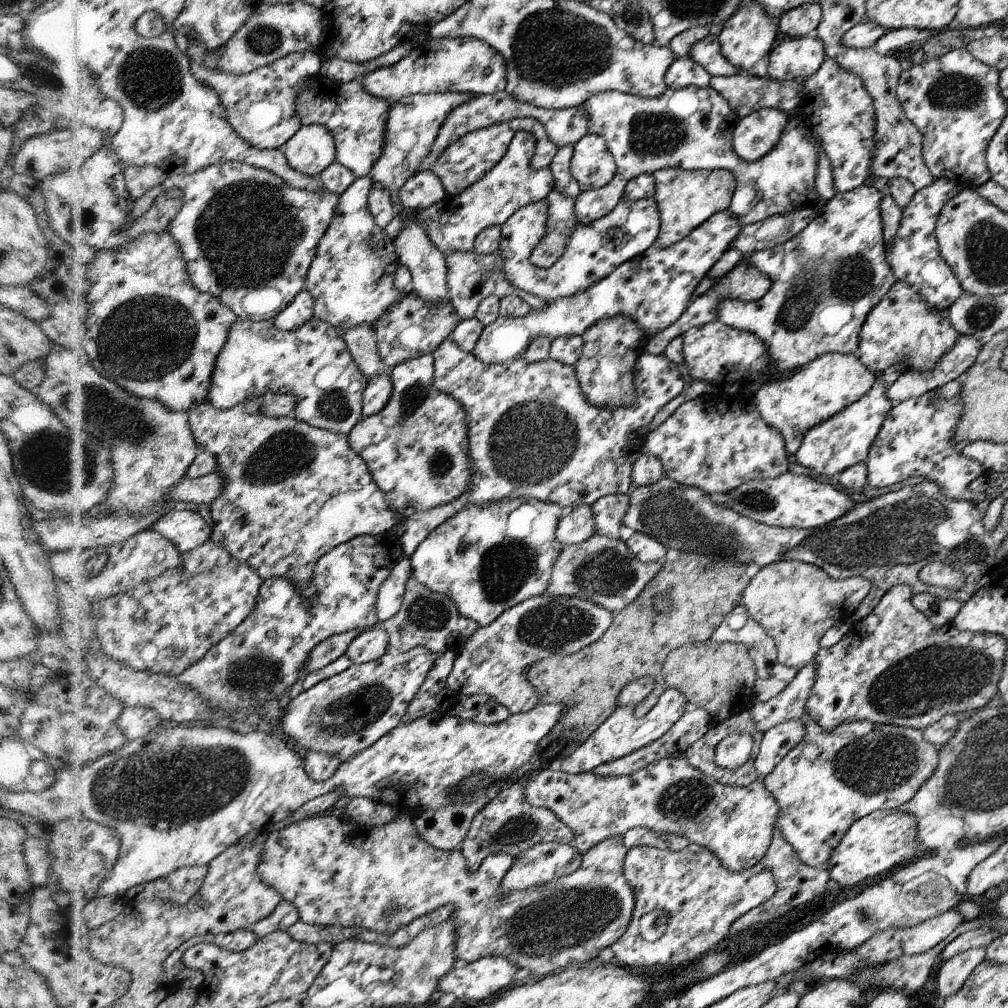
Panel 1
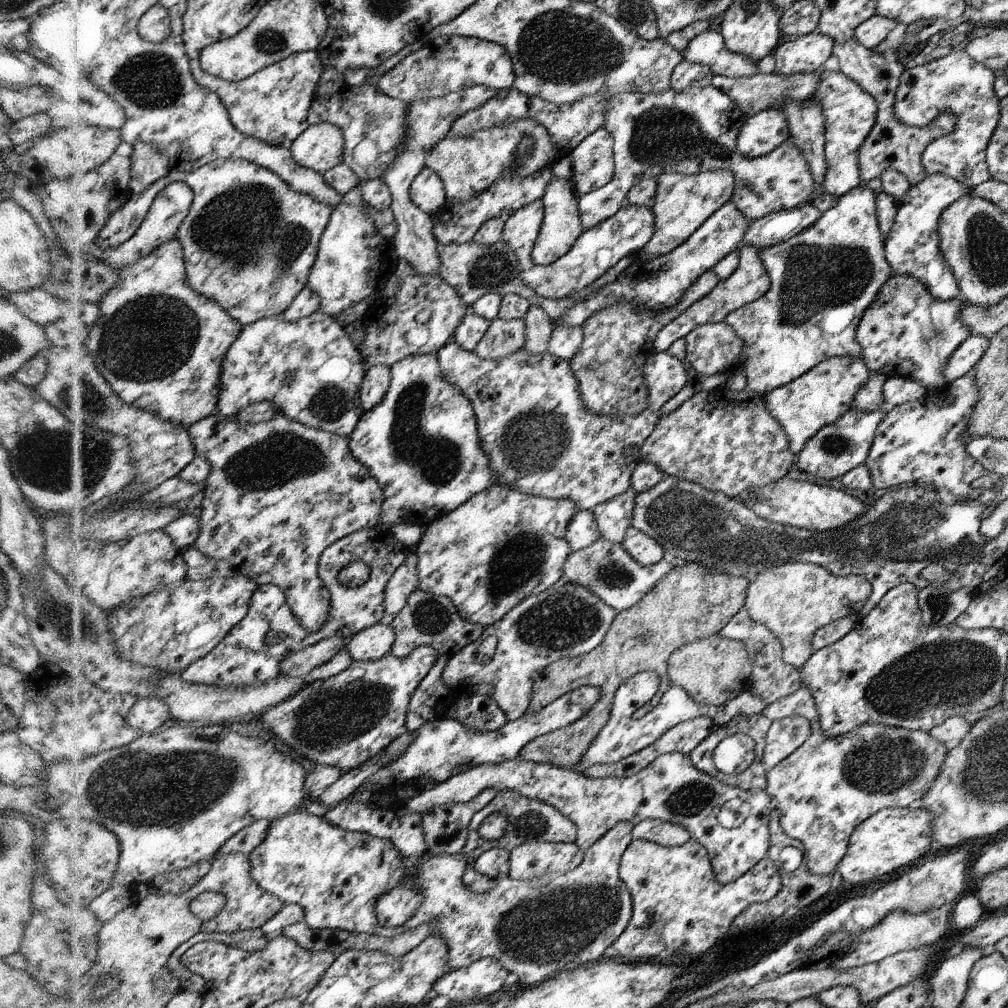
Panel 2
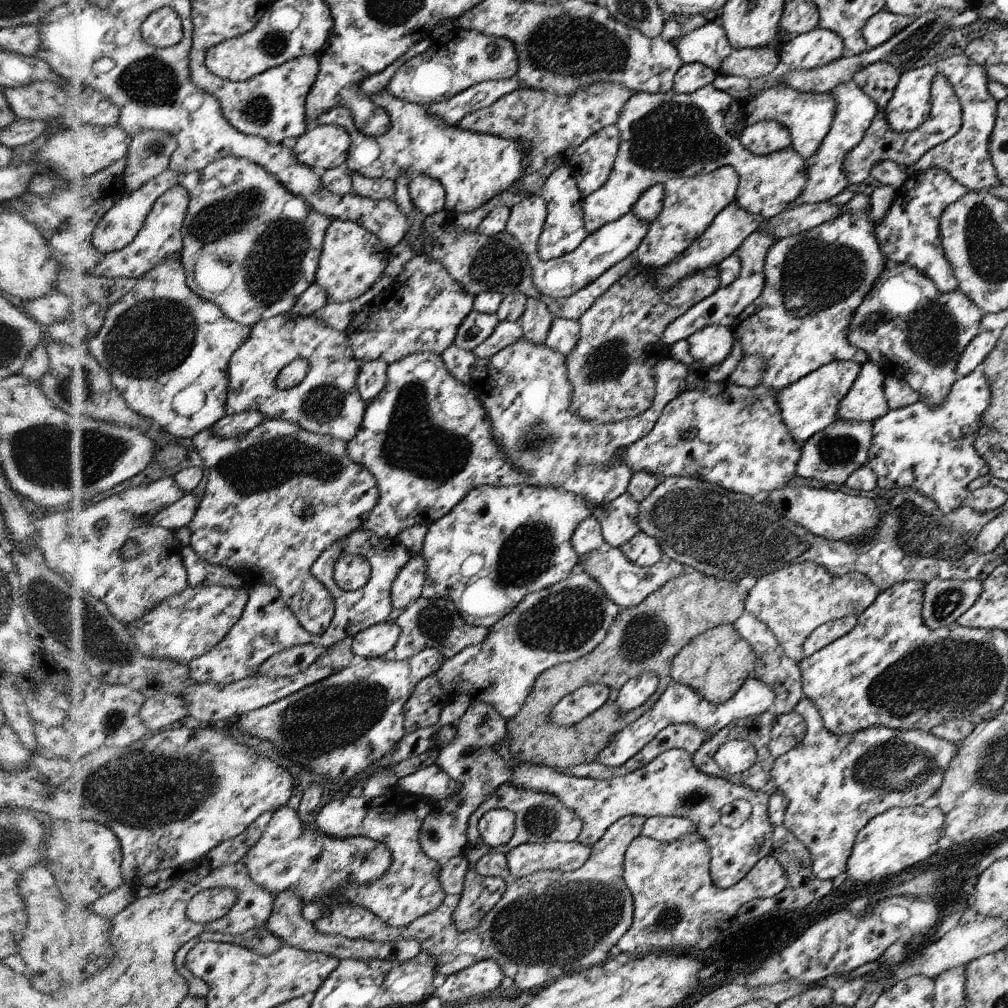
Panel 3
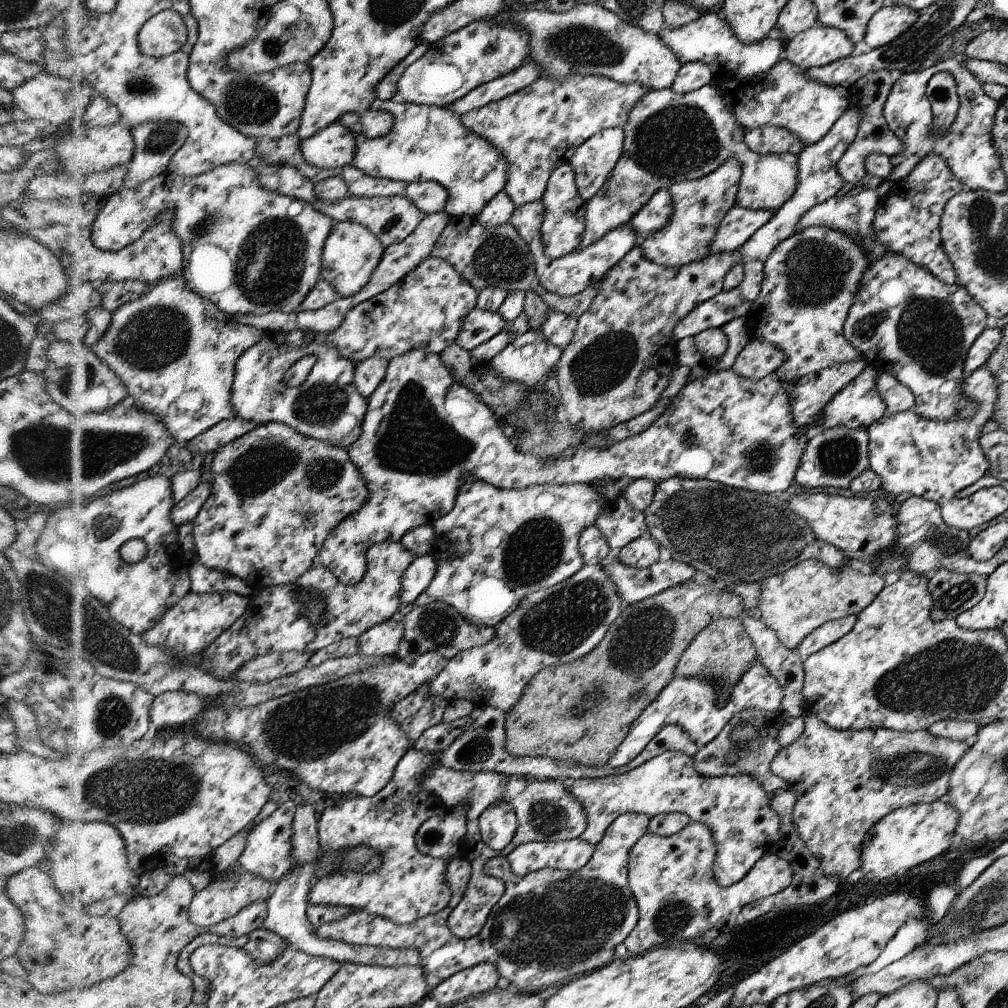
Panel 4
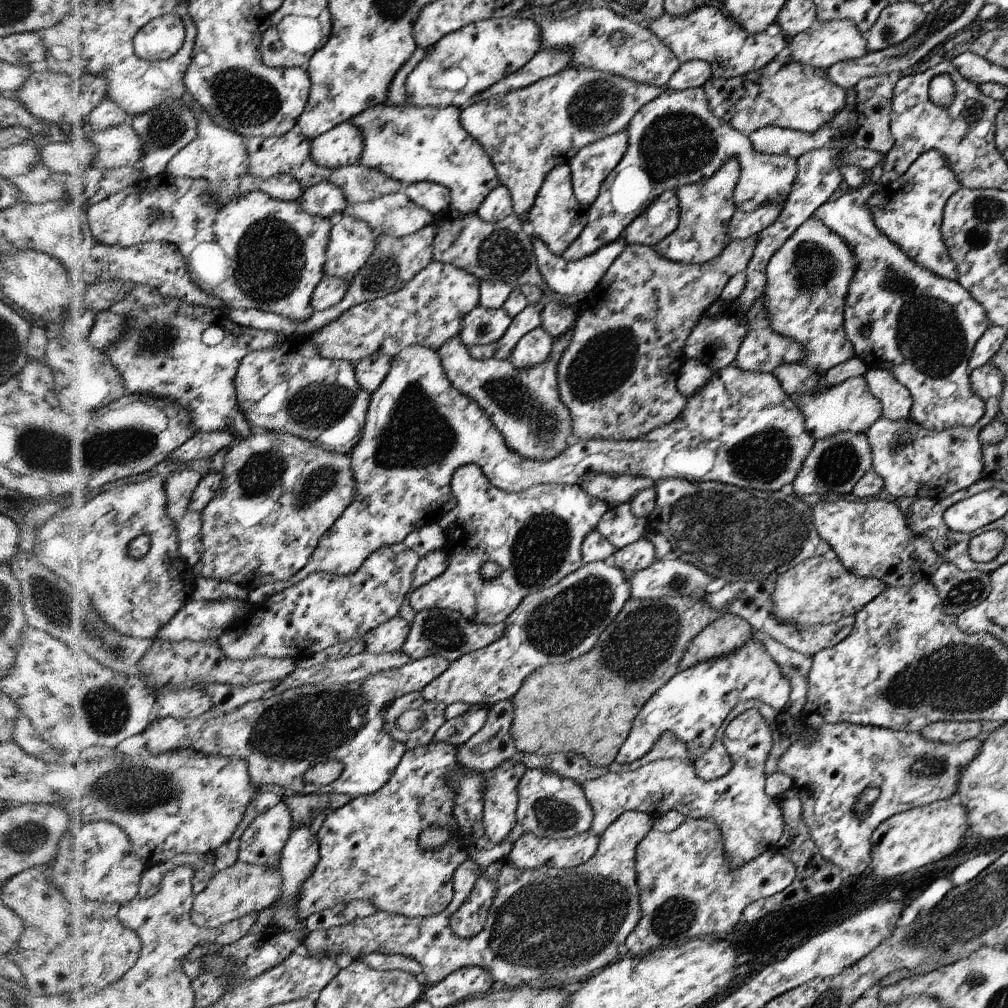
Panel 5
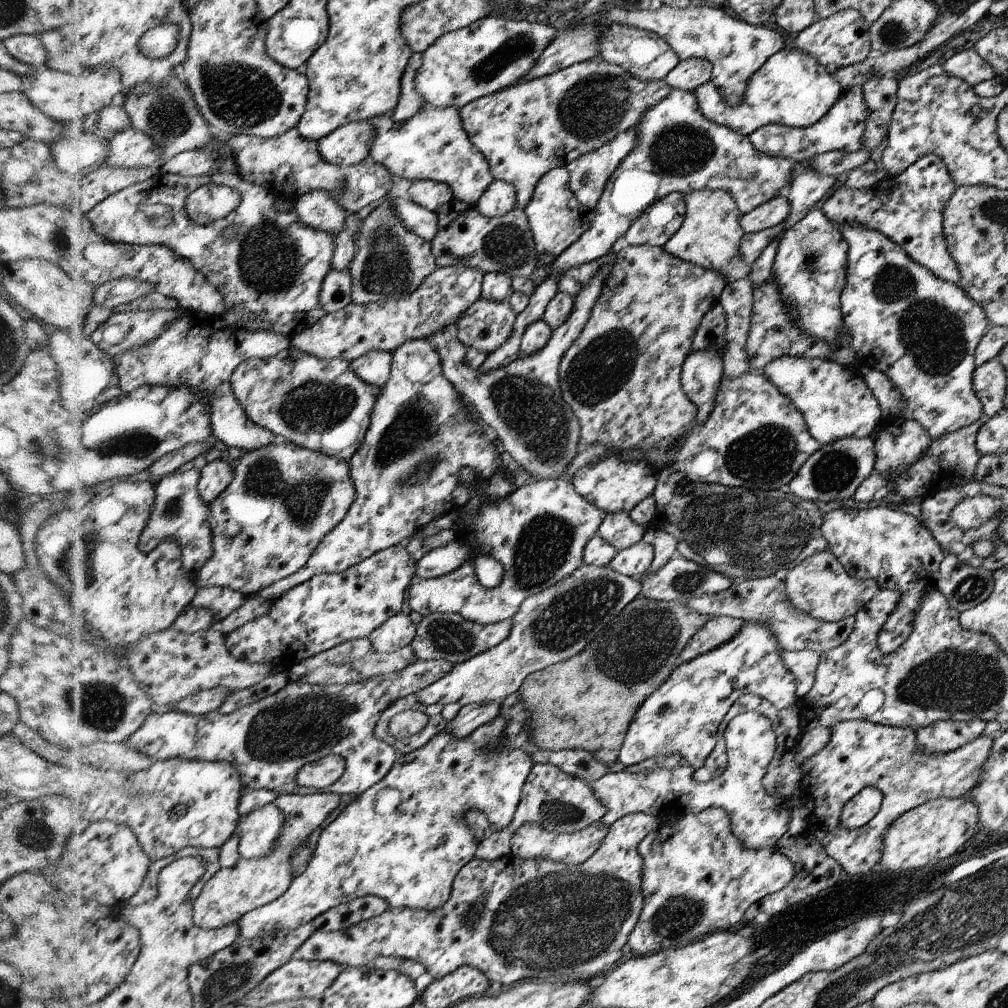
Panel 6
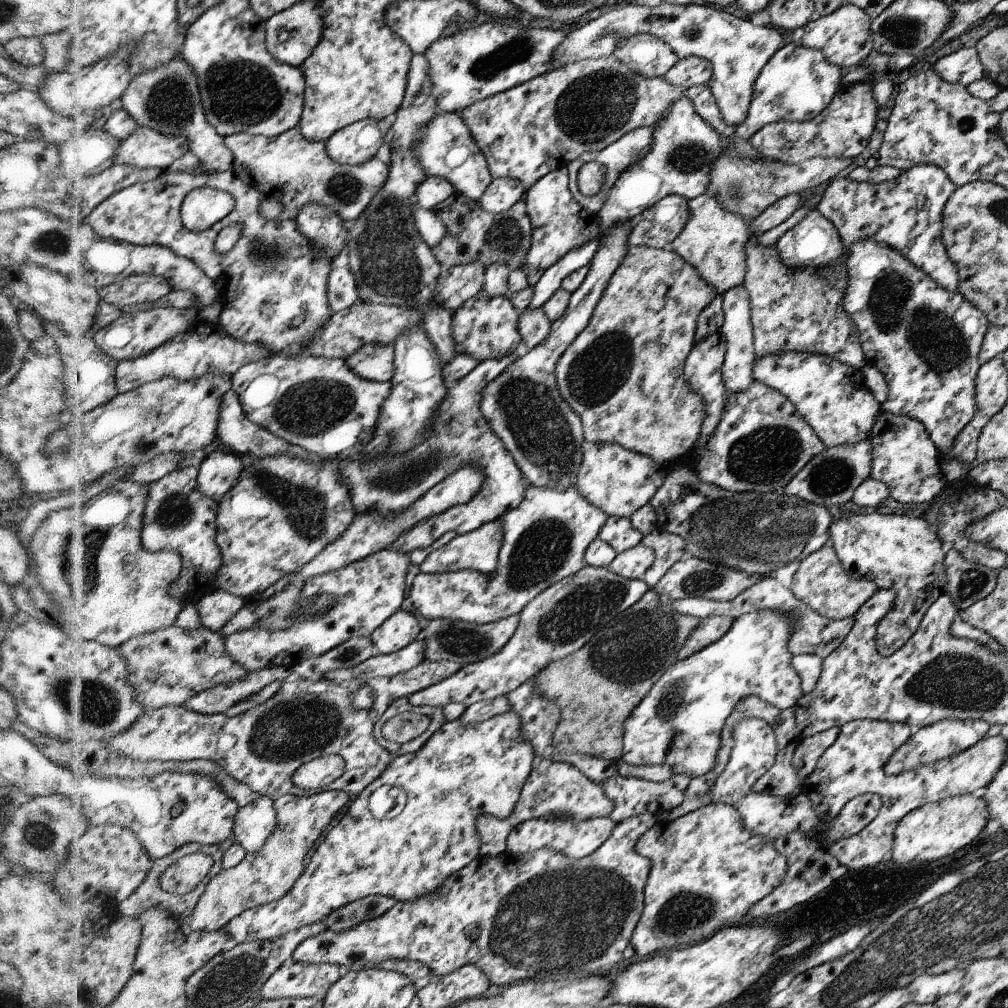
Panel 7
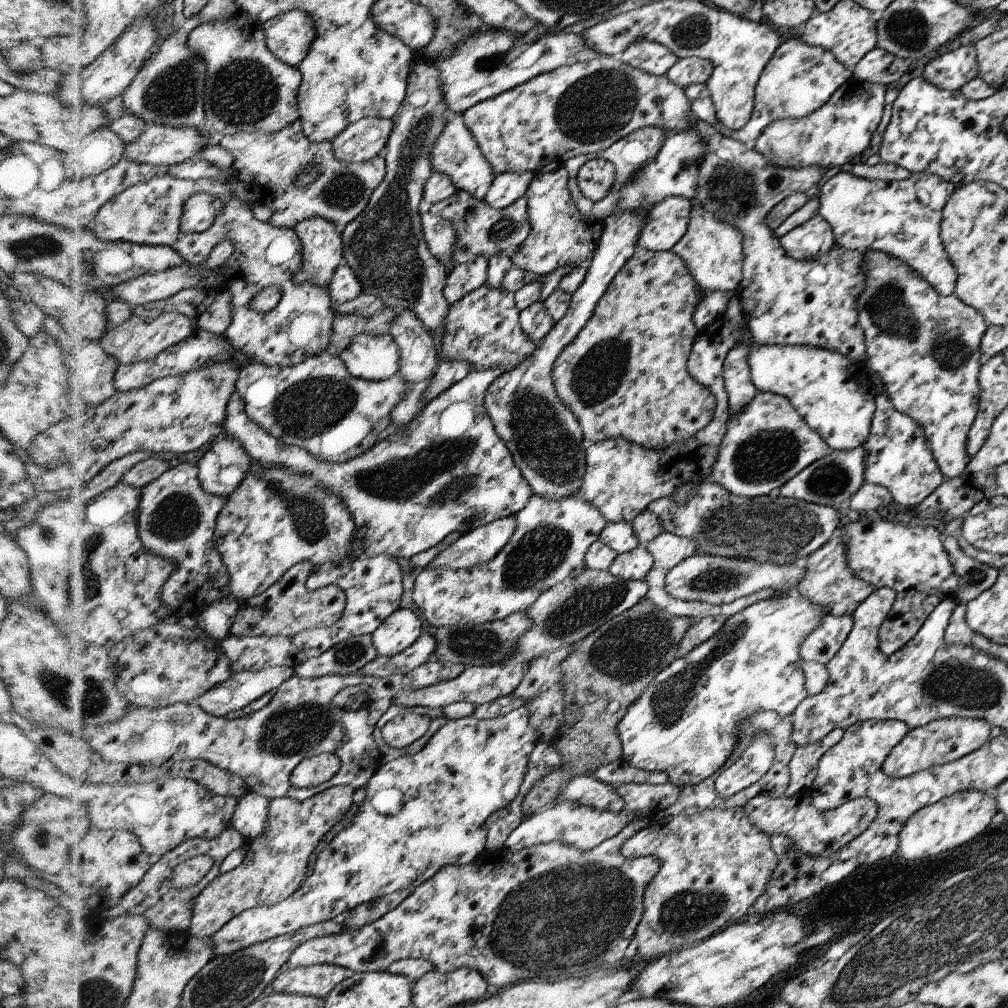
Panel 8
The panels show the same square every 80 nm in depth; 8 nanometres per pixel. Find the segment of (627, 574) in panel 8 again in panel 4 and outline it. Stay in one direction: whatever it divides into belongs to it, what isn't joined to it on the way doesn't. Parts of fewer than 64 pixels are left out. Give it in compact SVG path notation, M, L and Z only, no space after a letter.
M644 534L620 549L619 560L634 568L648 568L658 560L659 545L652 536Z

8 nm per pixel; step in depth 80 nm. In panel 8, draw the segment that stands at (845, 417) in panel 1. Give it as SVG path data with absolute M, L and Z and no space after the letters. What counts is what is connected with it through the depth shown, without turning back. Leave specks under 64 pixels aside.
M862 446L851 451L834 451L804 468L798 475L780 487L780 498L790 497L807 503L842 508L850 502L856 491L863 486L869 452Z

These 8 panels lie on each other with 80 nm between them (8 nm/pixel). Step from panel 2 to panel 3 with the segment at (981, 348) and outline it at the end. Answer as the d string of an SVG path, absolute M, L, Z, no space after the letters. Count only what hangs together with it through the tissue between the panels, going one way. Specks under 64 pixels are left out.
M982 330L978 336L975 336L961 355L957 365L957 378L970 375L976 367L980 366L997 346L998 340L997 333L992 331Z

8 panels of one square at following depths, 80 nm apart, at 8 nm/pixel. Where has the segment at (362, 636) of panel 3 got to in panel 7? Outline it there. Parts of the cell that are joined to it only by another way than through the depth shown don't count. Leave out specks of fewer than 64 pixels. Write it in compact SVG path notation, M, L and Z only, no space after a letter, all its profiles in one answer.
M404 608L396 611L369 637L376 652L387 655L408 646L419 638L420 634L420 625L411 613L411 608Z

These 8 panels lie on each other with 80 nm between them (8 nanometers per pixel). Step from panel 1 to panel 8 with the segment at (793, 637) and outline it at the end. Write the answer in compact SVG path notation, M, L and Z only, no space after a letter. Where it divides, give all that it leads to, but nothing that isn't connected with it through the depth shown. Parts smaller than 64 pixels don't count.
M835 534L831 539L808 557L807 575L799 582L796 592L814 604L824 607L827 614L835 617L852 615L860 604L872 595L874 586L852 572L847 561L847 544Z

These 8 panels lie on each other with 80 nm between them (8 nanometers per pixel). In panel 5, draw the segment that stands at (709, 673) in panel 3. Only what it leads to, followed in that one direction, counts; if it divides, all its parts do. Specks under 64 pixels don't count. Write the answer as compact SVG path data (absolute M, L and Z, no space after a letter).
M722 615L694 637L686 654L679 660L679 670L734 652L753 632L751 624L738 615Z

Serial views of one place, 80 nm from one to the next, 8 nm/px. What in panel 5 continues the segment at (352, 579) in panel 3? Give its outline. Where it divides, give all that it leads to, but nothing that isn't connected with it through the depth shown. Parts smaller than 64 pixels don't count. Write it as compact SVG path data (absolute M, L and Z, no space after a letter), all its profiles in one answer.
M423 344L410 345L403 348L398 352L398 354L395 354L394 358L392 358L391 370L387 378L383 380L383 384L378 388L378 391L372 394L370 408L368 408L366 412L366 426L363 428L362 438L360 438L359 443L356 444L349 454L351 456L351 469L355 477L355 487L358 489L355 499L351 502L347 510L343 512L342 518L340 518L331 530L323 536L318 550L315 552L315 555L311 558L311 561L306 568L303 568L303 570L300 571L293 579L270 583L251 591L250 602L253 605L264 604L274 595L277 595L278 593L285 591L287 588L293 587L299 582L306 580L306 578L308 578L312 573L323 572L337 574L338 576L348 576L348 574L356 573L357 570L363 566L364 562L374 554L375 550L378 550L383 546L392 546L402 543L403 540L411 534L411 532L418 530L418 528L426 527L438 522L438 520L446 515L448 511L452 511L455 508L457 498L454 495L453 489L454 474L460 467L467 464L477 464L484 473L484 476L487 477L487 479L491 481L496 488L504 489L506 492L520 492L540 483L558 483L563 485L579 484L582 479L601 472L607 472L611 475L630 473L631 475L650 477L655 482L658 482L660 479L680 477L681 479L688 479L689 481L696 482L714 481L717 483L724 483L725 485L734 485L741 489L777 491L784 485L790 485L794 482L799 471L802 470L802 466L807 460L807 456L811 454L813 448L816 446L815 442L815 437L807 431L806 417L803 415L803 411L799 409L796 406L795 401L793 401L791 397L784 392L780 381L772 373L745 371L744 369L738 368L732 364L728 367L724 367L723 369L718 369L715 372L715 376L710 381L707 381L705 385L692 397L688 397L688 404L685 407L683 414L678 419L664 427L655 429L650 432L650 434L642 435L639 439L633 441L613 441L610 439L590 439L583 441L572 434L572 436L569 437L569 447L562 455L557 456L551 461L533 461L525 459L523 456L516 454L512 449L510 449L507 446L507 441L504 440L503 433L495 427L495 424L492 424L492 421L487 417L487 413L484 412L479 404L470 400L470 398L468 398L464 393L461 393L459 389L454 387L447 377L447 373L443 372L443 363L436 349Z

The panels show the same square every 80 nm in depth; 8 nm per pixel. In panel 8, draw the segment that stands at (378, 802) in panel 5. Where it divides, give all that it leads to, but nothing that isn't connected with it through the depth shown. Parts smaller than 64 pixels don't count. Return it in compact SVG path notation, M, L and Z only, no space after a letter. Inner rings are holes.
M522 705L519 709L493 719L478 720L470 715L449 720L434 733L419 753L382 764L366 784L366 798L359 805L350 825L338 832L328 848L319 854L314 874L288 900L273 907L248 909L211 937L218 956L231 955L276 937L331 921L359 904L393 892L414 890L431 879L442 867L465 865L481 857L487 846L485 822L497 810L508 806L519 794L526 774L526 764L539 741L539 730L531 725L531 710ZM387 788L398 788L404 794L402 809L394 816L383 815L370 804L370 799L376 792Z

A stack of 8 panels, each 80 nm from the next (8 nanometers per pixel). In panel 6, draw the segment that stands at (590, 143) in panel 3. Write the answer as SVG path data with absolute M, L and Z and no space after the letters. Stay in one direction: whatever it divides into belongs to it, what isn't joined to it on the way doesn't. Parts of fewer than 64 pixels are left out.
M630 128L612 139L610 143L606 143L603 147L595 151L580 155L572 163L566 164L569 172L569 187L573 195L580 204L594 210L598 204L602 193L605 191L608 179L615 174L623 160L635 150L638 144L639 130Z

